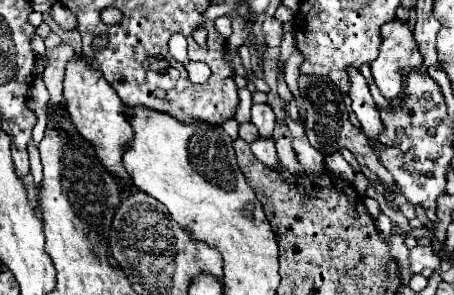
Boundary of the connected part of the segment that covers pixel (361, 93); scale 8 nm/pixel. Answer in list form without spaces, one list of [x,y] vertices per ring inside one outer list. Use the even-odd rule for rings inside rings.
[[[350,69],[348,73],[350,73],[350,81],[352,81],[350,93],[348,93],[352,99],[352,111],[356,113],[366,137],[374,143],[376,149],[380,149],[380,143],[376,143],[376,137],[380,137],[380,133],[384,131],[384,123],[380,121],[380,111],[370,95],[368,83],[362,77],[362,73],[356,69]]]

